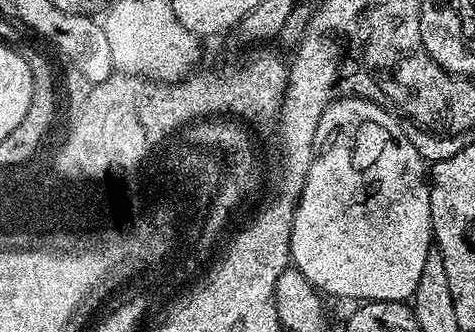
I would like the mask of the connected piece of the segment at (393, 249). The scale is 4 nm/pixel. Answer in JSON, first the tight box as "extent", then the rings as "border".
{"extent":[289,97,433,301],"border":[[[338,97],[326,107],[319,117],[319,125],[313,138],[315,154],[309,161],[309,172],[301,198],[297,201],[297,212],[293,218],[289,253],[292,266],[298,267],[307,277],[307,281],[318,292],[326,296],[338,295],[341,299],[357,299],[353,301],[409,301],[412,300],[415,289],[419,285],[419,276],[423,273],[423,264],[427,262],[427,253],[431,250],[433,238],[433,222],[431,221],[431,205],[429,204],[429,183],[427,182],[427,163],[421,154],[407,141],[407,133],[399,125],[399,121],[391,113],[387,113],[379,105],[369,99],[356,97]]]}

